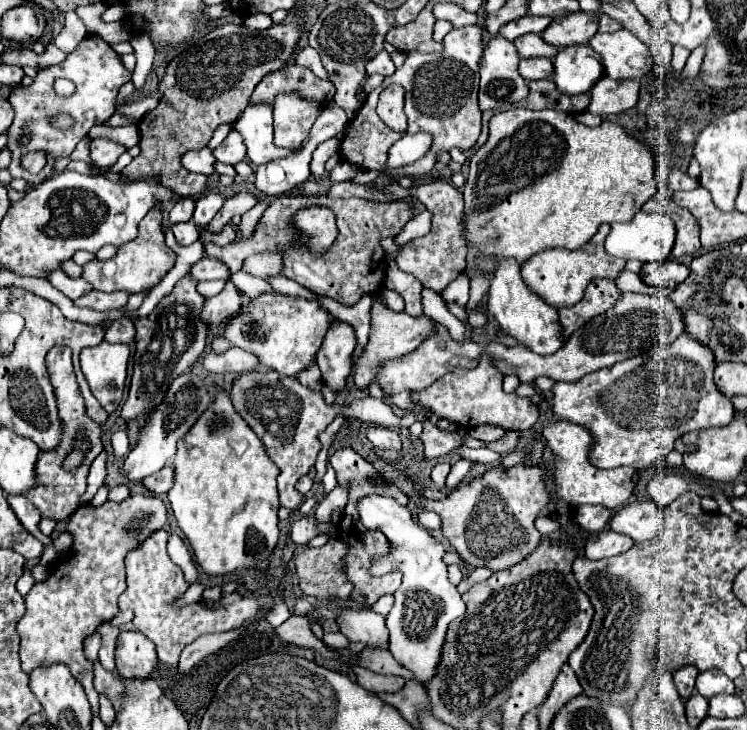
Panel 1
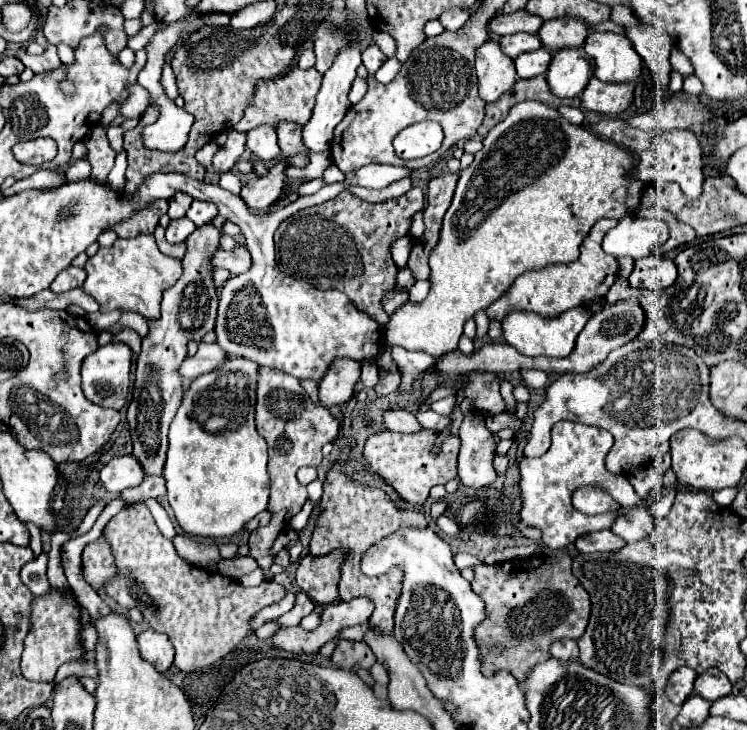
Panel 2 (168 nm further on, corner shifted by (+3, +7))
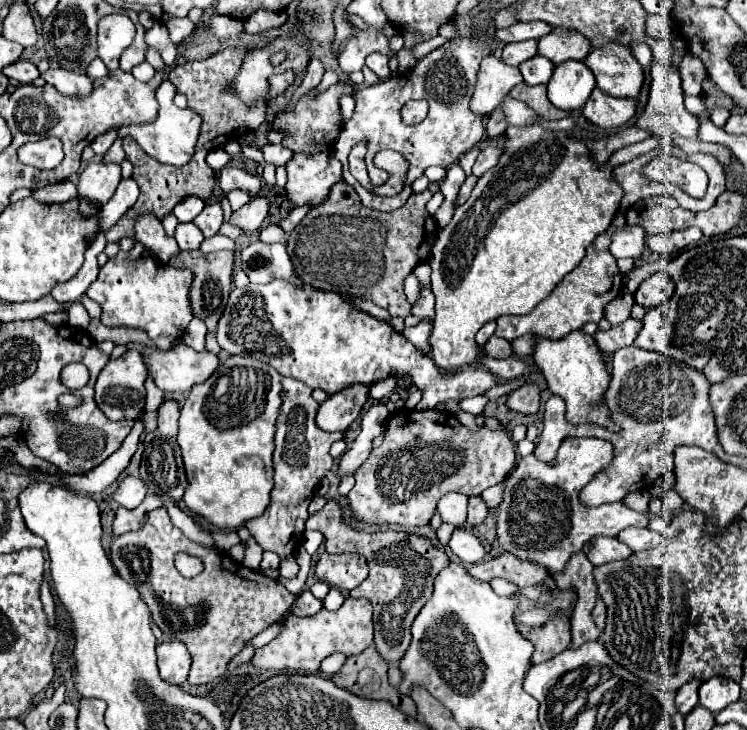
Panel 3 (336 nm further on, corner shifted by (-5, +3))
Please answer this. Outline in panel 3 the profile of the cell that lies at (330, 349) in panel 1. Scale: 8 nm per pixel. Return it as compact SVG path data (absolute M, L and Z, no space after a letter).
M345 388L329 396L317 410L317 426L325 432L345 432L367 402L367 388Z

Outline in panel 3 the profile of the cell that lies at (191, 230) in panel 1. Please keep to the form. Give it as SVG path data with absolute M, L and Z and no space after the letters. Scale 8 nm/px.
M193 222L177 224L175 240L177 240L181 250L197 250L201 246L201 242L203 242L203 234L201 234L201 230Z

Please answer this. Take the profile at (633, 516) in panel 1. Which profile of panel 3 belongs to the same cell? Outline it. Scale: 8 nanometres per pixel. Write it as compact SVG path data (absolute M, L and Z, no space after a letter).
M625 528L623 532L619 532L619 542L627 544L633 552L641 552L641 550L649 550L655 548L655 544L659 544L659 534L651 532L649 528Z

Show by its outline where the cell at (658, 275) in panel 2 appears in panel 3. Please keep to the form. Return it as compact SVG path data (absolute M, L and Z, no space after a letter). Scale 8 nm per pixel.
M653 274L635 292L635 302L639 306L643 306L643 308L655 308L661 302L671 298L673 290L675 290L675 286L673 286L669 276L665 276L665 274Z

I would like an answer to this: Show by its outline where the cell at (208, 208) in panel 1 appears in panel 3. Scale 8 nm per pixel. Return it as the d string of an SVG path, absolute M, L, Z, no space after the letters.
M213 202L213 204L207 204L203 208L203 212L193 220L193 224L203 232L205 238L211 238L219 232L221 224L223 224L223 208L219 202Z

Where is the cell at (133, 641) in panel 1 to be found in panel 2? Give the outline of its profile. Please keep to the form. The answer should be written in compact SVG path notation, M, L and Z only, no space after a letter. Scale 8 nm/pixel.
M143 630L137 634L137 646L143 660L153 664L159 672L165 672L173 664L173 646L169 644L165 634L159 634L155 630Z

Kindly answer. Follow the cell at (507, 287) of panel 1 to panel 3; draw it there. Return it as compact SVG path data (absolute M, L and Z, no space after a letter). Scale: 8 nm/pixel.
M577 330L565 336L563 340L545 340L535 336L535 342L537 346L533 360L539 366L539 370L545 374L549 390L565 400L567 420L573 426L597 424L611 432L619 432L619 426L613 424L609 416L609 408L605 404L605 390L609 388L611 374L607 372L607 366L603 362L603 352L599 350L595 338L585 334L583 330Z

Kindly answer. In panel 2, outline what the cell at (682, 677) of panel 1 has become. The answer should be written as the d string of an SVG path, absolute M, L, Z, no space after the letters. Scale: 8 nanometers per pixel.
M677 668L669 680L665 694L673 704L683 704L693 694L693 682L697 678L697 672L691 668Z

